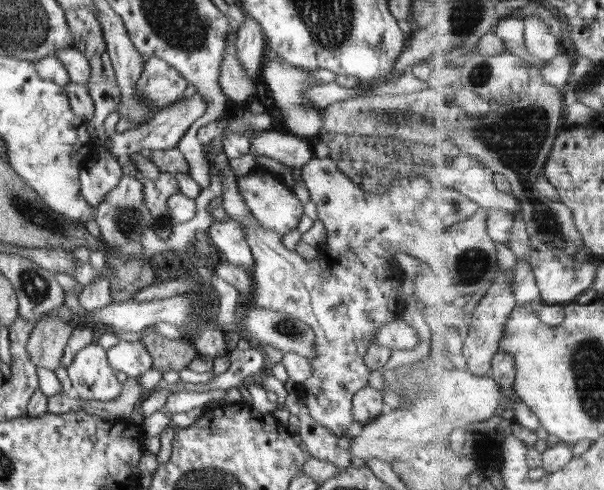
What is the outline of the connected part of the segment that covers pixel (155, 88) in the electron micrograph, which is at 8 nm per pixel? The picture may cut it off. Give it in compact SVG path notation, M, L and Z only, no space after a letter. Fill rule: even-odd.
M149 56L144 60L135 88L153 110L159 110L182 99L188 85L189 82L168 62Z

